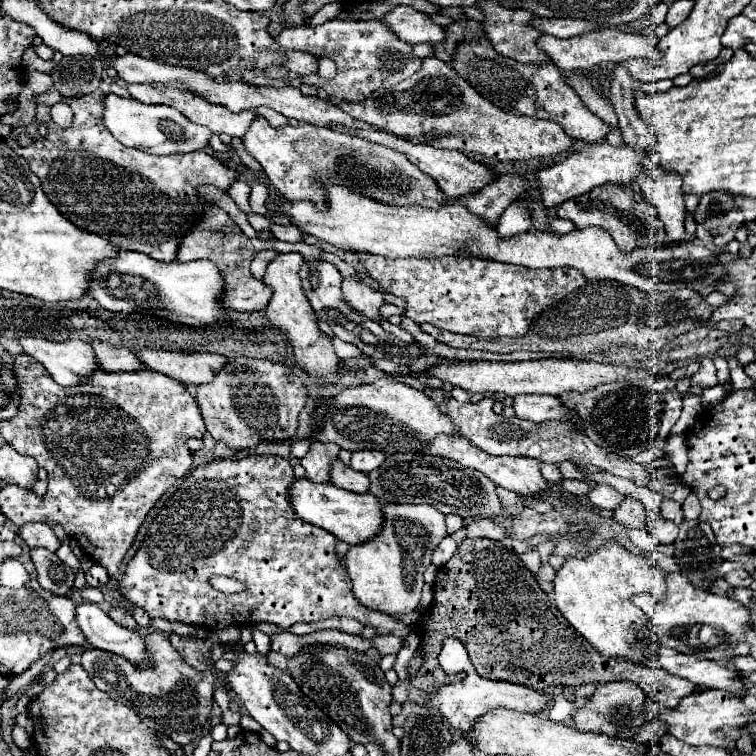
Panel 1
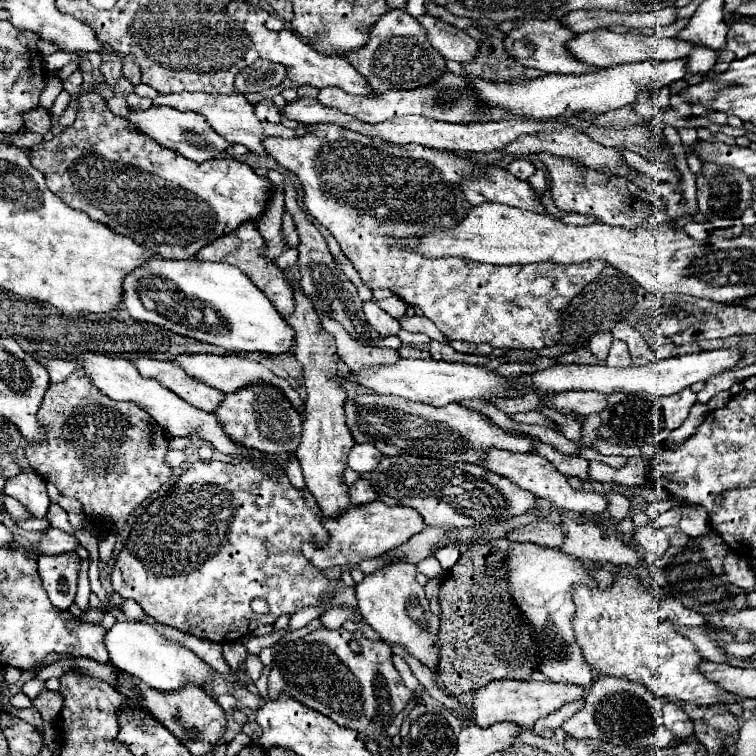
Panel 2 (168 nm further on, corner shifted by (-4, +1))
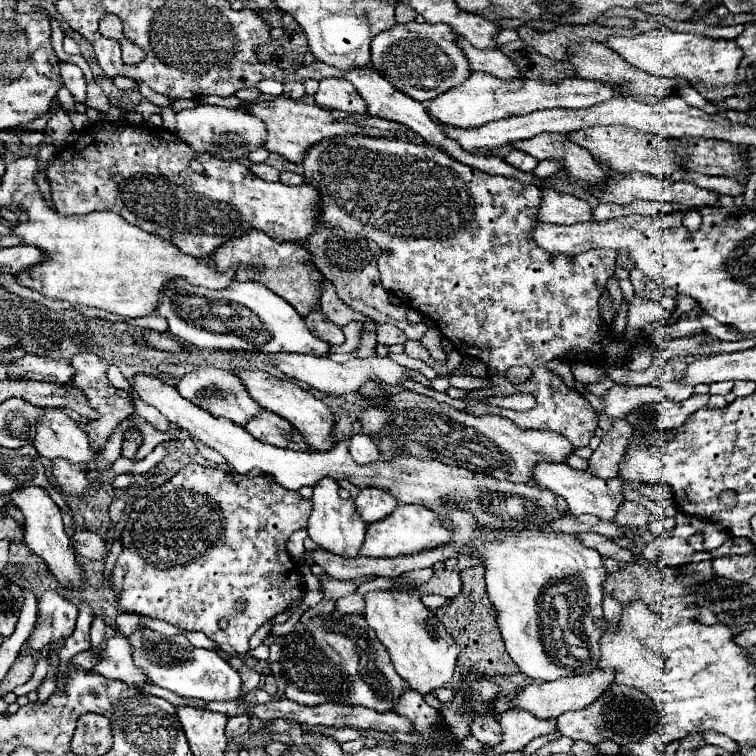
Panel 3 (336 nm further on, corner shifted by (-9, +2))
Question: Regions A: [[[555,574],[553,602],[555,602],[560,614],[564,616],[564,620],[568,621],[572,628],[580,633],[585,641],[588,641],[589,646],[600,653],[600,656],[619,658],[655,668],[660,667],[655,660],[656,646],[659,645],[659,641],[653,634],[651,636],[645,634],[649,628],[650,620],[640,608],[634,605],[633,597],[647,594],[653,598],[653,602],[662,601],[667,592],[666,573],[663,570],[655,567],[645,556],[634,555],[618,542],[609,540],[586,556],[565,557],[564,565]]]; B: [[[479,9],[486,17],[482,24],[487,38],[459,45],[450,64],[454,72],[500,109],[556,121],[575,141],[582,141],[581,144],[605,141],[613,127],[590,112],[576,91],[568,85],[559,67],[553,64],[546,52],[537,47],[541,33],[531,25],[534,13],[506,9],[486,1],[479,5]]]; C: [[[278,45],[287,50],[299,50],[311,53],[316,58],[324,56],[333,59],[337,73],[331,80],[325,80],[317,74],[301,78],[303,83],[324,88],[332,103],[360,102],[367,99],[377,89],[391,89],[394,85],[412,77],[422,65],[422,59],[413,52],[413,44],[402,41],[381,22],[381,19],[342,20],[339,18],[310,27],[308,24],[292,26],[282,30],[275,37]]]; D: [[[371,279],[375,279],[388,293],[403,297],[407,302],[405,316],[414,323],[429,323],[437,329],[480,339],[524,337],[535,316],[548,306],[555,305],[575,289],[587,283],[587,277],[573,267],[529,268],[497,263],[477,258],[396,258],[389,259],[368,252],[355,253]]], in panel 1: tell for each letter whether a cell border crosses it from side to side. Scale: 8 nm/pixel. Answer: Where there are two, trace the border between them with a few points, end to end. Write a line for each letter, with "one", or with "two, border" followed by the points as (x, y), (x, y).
A: one
B: two, border (486, 38), (502, 56), (524, 63), (552, 64)
C: one
D: one

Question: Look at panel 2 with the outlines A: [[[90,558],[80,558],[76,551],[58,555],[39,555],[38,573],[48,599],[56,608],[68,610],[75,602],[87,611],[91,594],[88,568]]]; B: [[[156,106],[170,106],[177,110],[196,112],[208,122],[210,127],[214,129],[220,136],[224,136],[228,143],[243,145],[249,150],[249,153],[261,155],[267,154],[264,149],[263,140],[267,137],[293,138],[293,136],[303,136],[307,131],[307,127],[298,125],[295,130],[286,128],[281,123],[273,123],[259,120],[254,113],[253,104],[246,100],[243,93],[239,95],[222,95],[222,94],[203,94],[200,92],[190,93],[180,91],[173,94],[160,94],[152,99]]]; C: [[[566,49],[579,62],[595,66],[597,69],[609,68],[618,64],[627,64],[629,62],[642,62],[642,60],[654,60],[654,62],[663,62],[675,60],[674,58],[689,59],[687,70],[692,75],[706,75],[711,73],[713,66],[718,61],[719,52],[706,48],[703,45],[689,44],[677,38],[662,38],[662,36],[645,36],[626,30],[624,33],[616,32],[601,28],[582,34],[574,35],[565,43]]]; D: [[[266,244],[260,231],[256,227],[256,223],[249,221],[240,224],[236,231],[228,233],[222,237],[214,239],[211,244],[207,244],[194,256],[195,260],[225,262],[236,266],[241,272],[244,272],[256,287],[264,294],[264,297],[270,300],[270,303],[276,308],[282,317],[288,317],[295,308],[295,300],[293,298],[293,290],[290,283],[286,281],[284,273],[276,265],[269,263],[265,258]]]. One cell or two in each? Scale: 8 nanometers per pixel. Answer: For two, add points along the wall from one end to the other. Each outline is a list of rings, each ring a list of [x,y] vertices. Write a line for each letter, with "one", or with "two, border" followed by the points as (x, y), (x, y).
A: two, border (81, 559), (77, 571), (75, 601)
B: one
C: one
D: one

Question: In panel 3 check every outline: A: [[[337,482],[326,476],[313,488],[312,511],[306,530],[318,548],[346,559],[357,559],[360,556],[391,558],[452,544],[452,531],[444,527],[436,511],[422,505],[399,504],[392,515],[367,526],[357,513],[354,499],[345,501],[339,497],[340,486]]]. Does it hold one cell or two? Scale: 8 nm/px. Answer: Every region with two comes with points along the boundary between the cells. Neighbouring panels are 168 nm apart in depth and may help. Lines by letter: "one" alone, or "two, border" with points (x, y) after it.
A: two, border (368, 526), (360, 544), (360, 555)

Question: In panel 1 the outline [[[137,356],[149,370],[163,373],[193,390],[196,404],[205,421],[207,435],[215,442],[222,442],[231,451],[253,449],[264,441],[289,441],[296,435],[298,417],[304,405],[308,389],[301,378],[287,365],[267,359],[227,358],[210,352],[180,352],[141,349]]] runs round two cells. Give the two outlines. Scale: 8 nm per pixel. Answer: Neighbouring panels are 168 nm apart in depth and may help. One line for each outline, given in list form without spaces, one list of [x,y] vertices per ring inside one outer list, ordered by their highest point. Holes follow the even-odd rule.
[[[141,349],[137,356],[149,370],[163,373],[194,390],[215,380],[215,375],[228,364],[225,355],[210,352],[180,352]]]
[[[229,358],[228,364],[215,375],[215,380],[199,385],[193,390],[196,404],[205,421],[207,435],[215,442],[222,442],[231,451],[253,449],[264,441],[289,441],[296,435],[298,417],[304,405],[308,389],[301,378],[287,365],[267,359]]]

